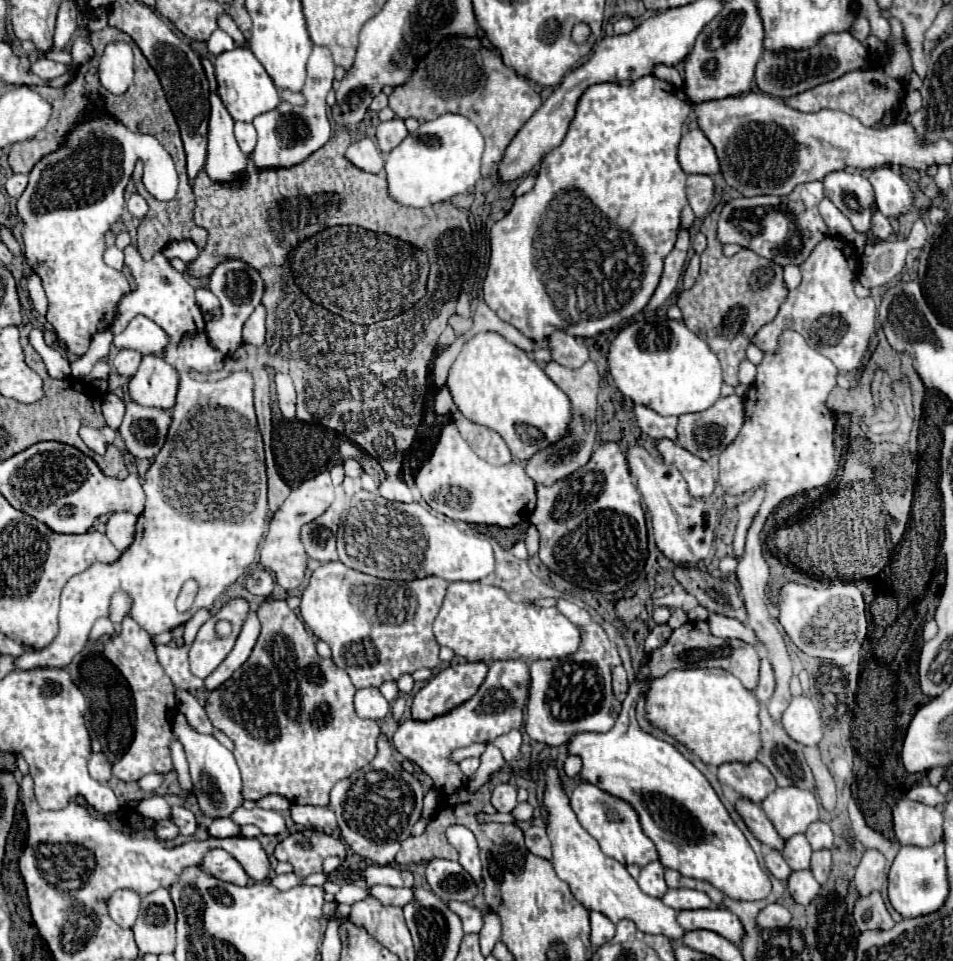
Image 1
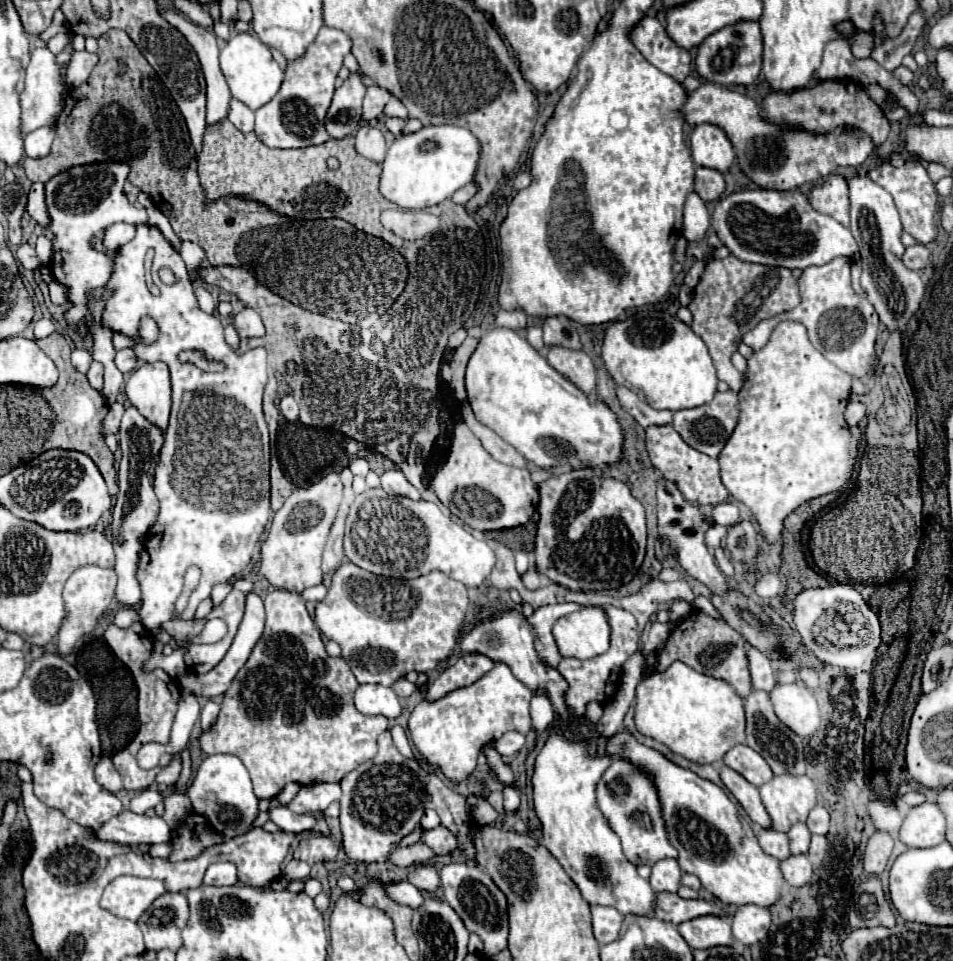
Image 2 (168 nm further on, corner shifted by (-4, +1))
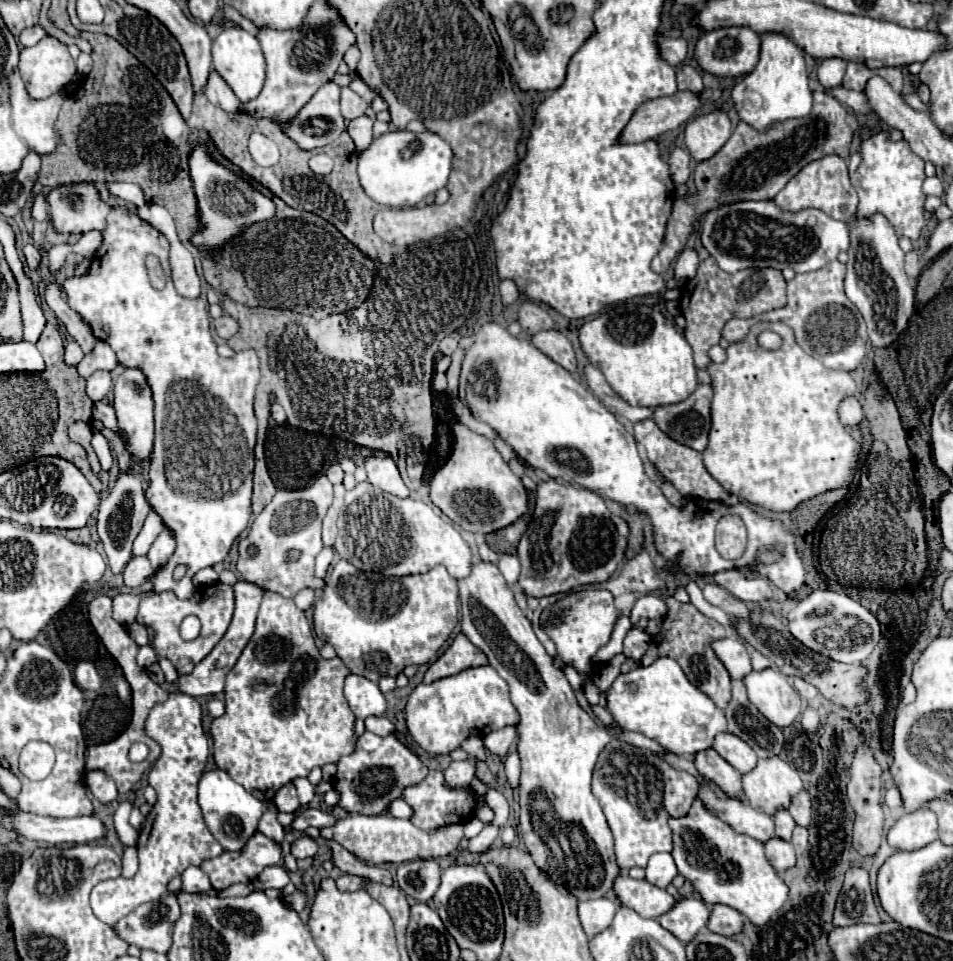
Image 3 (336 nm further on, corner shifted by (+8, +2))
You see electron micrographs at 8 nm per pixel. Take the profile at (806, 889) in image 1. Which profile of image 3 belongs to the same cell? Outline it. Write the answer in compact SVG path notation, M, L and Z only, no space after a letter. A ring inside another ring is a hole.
M770 838L766 844L766 858L774 866L776 872L784 872L786 868L792 868L796 864L794 846L782 838Z

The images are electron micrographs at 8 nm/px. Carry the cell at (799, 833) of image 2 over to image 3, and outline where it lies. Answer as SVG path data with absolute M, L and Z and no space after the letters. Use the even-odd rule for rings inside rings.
M780 808L780 810L774 814L774 824L776 824L776 836L782 838L782 840L790 840L792 830L794 830L794 826L796 826L794 818L790 816L790 812L786 812L784 808Z

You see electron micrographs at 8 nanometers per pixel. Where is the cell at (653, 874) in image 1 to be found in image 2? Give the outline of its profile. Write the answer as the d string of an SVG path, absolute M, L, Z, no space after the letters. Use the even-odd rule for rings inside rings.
M662 859L652 867L650 885L656 893L662 893L662 891L676 893L680 887L680 877L682 877L682 871L676 859Z

